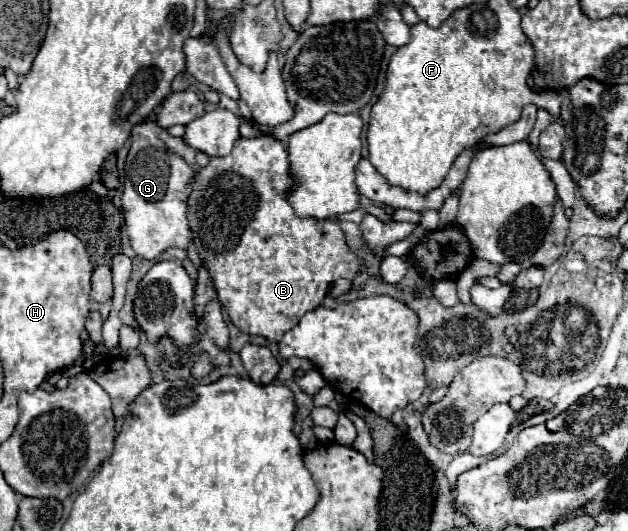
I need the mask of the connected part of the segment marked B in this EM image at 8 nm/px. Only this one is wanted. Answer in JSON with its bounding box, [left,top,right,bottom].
[187,136,365,342]

